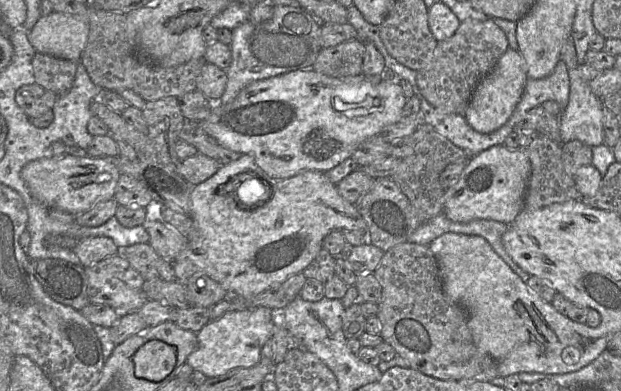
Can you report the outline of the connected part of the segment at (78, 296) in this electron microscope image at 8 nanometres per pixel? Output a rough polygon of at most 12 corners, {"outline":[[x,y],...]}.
{"outline":[[32,260],[56,302],[81,311],[90,301],[85,268]]}

